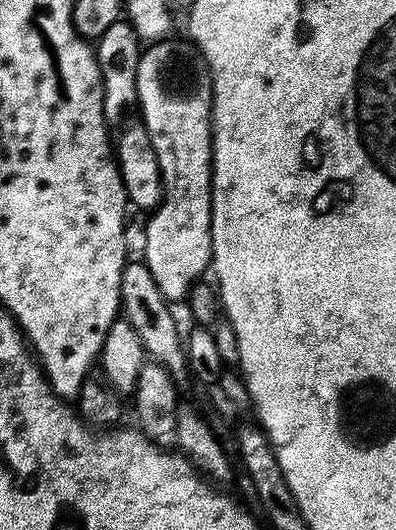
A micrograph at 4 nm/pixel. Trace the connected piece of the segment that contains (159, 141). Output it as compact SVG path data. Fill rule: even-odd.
M160 41L150 44L140 54L139 64L137 65L137 107L141 112L141 118L145 129L149 133L149 137L153 141L153 150L157 153L157 165L161 165L161 181L163 182L163 202L150 212L147 228L144 229L143 235L143 255L142 262L147 264L149 273L153 275L153 279L167 301L179 299L186 300L187 294L190 293L192 287L204 278L203 274L208 274L211 262L211 76L204 64L198 58L191 59L191 55L179 43L171 43L172 41Z

